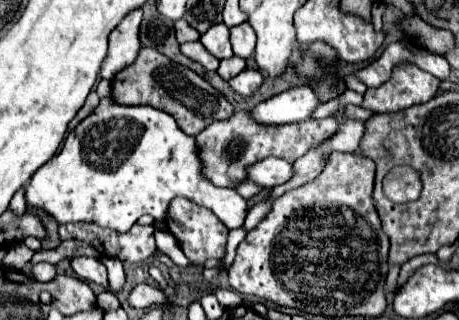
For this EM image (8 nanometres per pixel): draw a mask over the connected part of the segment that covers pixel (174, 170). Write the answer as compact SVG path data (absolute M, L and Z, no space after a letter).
M102 98L96 110L68 134L62 150L42 168L38 168L24 194L30 208L44 210L58 224L84 222L118 232L128 232L144 214L150 214L156 220L164 220L170 200L174 200L176 196L210 208L230 230L244 224L246 200L236 190L220 188L206 180L194 136L182 132L176 120L162 110L156 110L152 106L120 106L112 98Z

